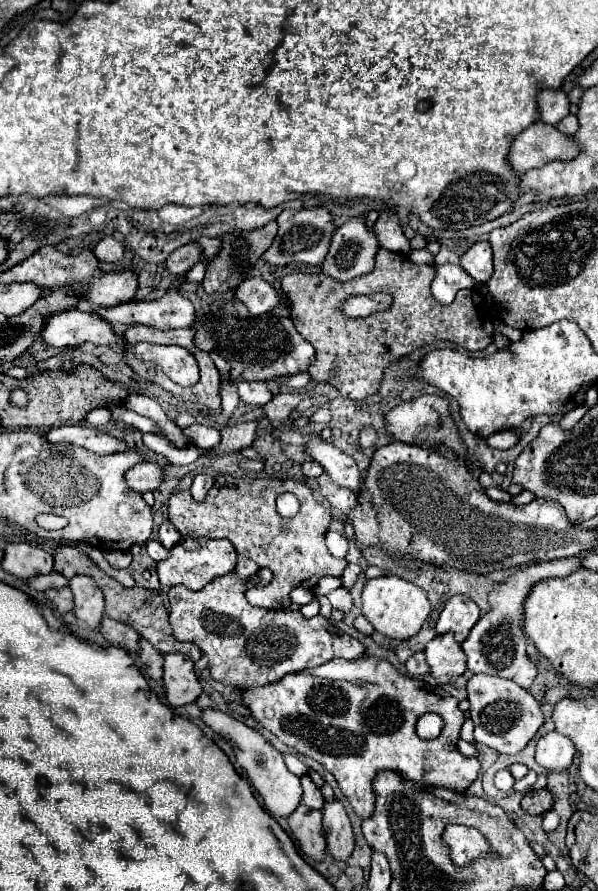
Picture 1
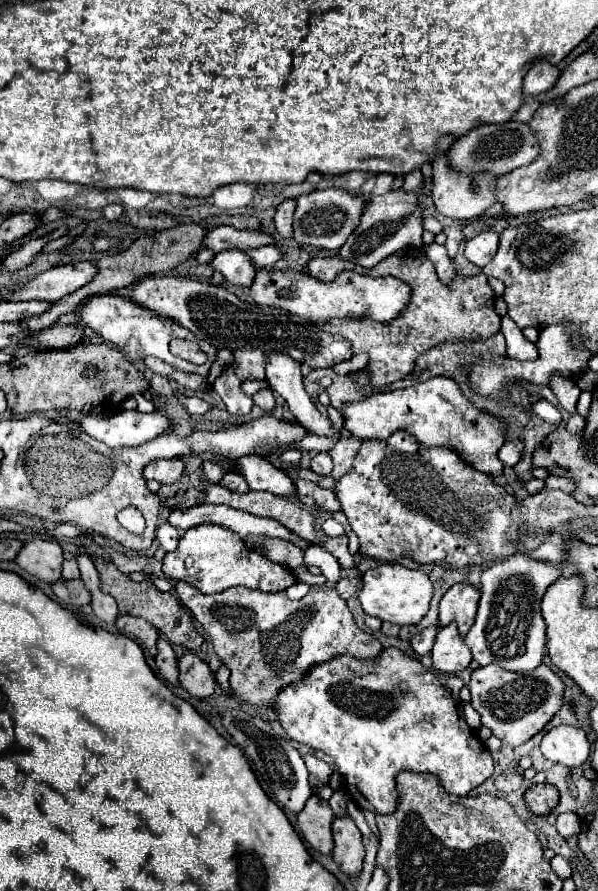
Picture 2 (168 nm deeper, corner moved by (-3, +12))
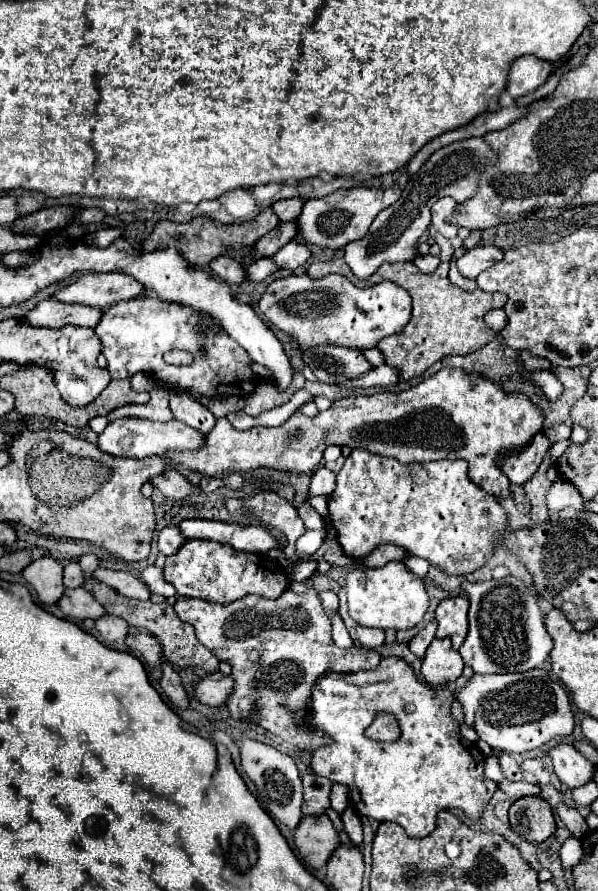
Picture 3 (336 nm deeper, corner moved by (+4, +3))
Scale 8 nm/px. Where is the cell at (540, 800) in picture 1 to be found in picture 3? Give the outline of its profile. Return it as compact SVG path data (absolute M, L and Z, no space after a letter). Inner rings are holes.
M534 795L520 797L512 803L510 825L530 843L542 843L556 831L550 803Z

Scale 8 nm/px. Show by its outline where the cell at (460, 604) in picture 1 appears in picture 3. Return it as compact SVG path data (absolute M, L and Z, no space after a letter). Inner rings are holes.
M466 595L442 599L440 605L436 607L436 623L438 623L436 637L450 637L452 647L460 649L460 645L466 639L466 633L468 633L466 613L468 613Z

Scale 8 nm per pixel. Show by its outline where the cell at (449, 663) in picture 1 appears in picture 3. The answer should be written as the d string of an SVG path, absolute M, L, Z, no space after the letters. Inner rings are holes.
M434 639L422 661L422 675L430 685L446 685L462 675L464 663L458 651L452 649L450 639Z

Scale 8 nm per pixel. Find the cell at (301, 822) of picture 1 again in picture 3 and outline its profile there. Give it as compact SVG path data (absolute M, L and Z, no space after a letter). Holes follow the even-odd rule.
M308 815L298 823L294 843L304 861L318 869L326 865L332 851L340 845L340 837L328 815Z

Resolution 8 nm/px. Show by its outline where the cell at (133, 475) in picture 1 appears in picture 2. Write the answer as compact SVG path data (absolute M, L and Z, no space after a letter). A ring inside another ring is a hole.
M171 458L171 460L153 460L145 468L145 478L147 480L157 480L161 484L173 484L181 478L185 470L185 464L181 458Z

